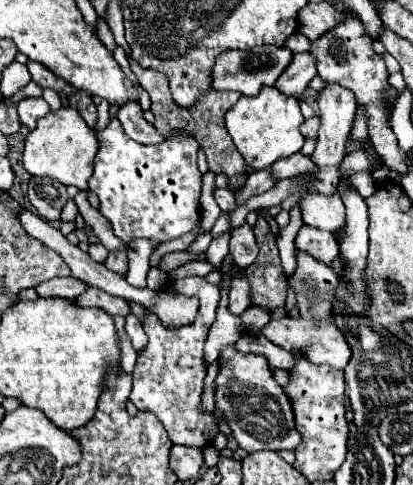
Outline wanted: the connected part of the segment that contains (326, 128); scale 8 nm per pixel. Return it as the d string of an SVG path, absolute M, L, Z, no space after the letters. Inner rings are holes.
M325 85L319 93L317 93L317 105L319 105L319 117L321 117L321 129L319 129L319 139L317 139L317 147L311 155L311 159L319 165L319 173L313 173L315 177L319 177L319 181L315 185L311 185L309 189L287 197L280 207L282 210L290 211L293 205L297 205L299 197L309 193L309 191L319 191L319 193L333 193L337 189L339 183L339 171L337 165L343 161L345 157L345 145L349 139L349 131L353 125L353 117L355 117L355 109L357 109L357 99L353 97L353 93L341 85Z

